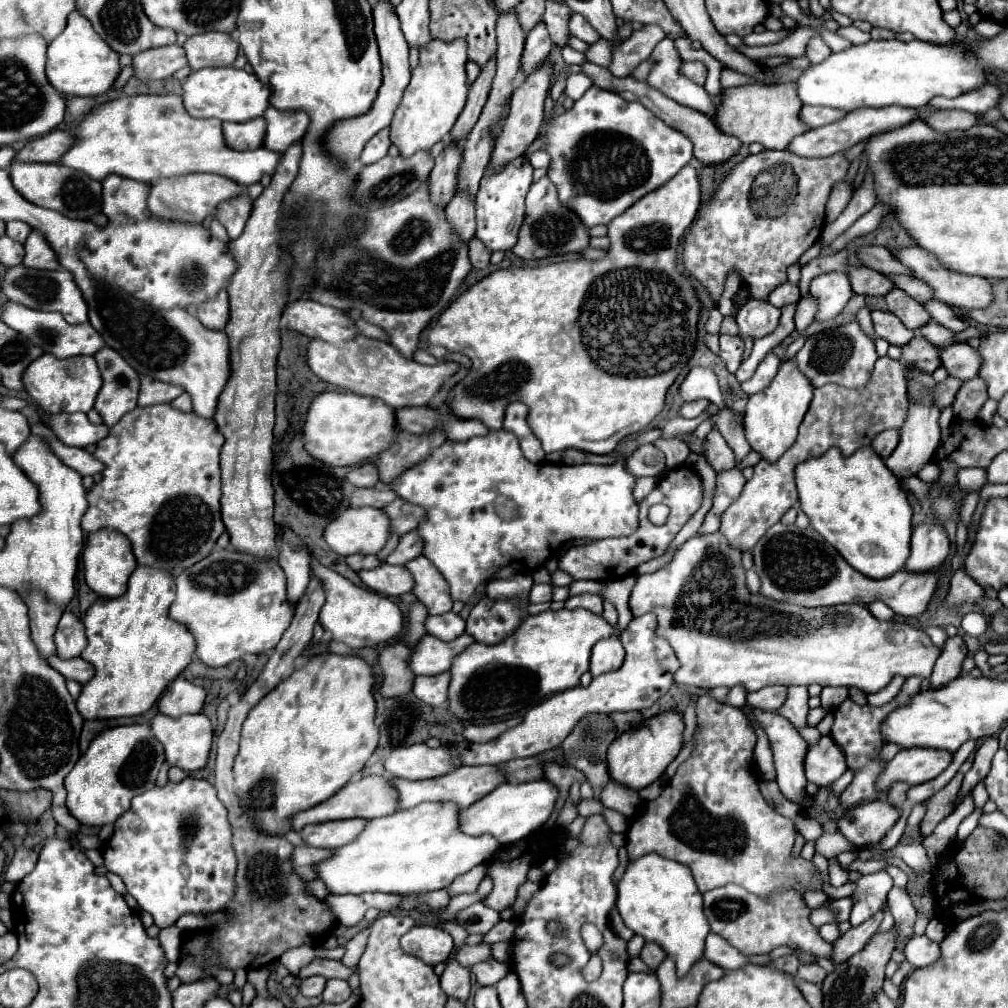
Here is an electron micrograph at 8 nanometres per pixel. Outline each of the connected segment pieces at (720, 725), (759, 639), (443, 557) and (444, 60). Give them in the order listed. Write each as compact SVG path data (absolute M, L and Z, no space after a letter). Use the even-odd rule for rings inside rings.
M703 694L695 704L697 730L693 734L693 752L681 762L675 776L667 782L661 796L647 802L639 820L635 820L627 832L627 860L633 862L645 854L659 854L663 858L687 864L705 894L713 888L725 884L737 884L757 896L767 896L773 890L789 890L795 884L807 886L809 890L821 890L821 876L813 862L805 862L801 856L793 858L793 842L799 834L795 822L775 812L773 806L765 802L759 790L759 780L753 770L753 750L757 744L757 734L741 708L725 706L717 702L711 694Z
M721 532L699 534L689 538L671 558L669 564L653 574L643 574L631 594L631 612L641 616L645 612L657 614L657 634L667 638L673 646L681 668L675 672L675 684L691 688L733 688L743 686L747 692L765 686L855 686L863 692L881 690L895 674L909 678L929 678L939 648L935 648L923 630L911 628L903 622L879 622L871 616L867 606L839 604L829 608L803 608L789 602L751 594L745 584L745 568L741 564L741 550L733 548Z
M493 430L487 436L471 438L459 444L447 440L443 446L433 450L429 458L409 468L397 482L391 486L379 482L377 488L391 488L405 502L419 504L427 510L427 520L417 528L425 540L423 556L427 556L445 576L453 600L467 604L475 600L475 588L481 582L509 578L523 572L523 566L525 572L535 572L567 540L603 540L633 534L639 528L639 508L633 498L635 482L637 478L629 474L623 458L607 466L559 466L549 462L533 464L525 460L519 442L511 432Z
M433 38L425 48L419 50L419 64L411 74L411 82L405 88L403 100L391 120L391 142L399 148L401 156L411 156L417 150L431 148L443 140L455 120L459 118L467 98L467 42L457 38L451 42Z

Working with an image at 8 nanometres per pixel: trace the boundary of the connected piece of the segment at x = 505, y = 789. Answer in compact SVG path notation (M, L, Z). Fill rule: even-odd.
M535 780L525 784L501 784L485 798L477 800L475 804L459 812L459 830L469 836L491 834L499 844L517 842L527 834L531 834L533 830L541 828L549 820L557 794L559 794L557 786L547 780Z

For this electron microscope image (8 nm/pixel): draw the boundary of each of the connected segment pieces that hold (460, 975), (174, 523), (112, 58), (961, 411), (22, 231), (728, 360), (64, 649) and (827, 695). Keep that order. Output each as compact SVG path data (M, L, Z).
M455 954L447 960L447 968L441 974L441 988L445 990L447 996L455 996L461 998L461 1002L467 1000L469 996L469 970L463 968L461 964L457 964Z
M157 404L149 408L135 408L109 430L109 438L97 444L95 458L105 462L103 480L89 492L89 508L81 520L85 534L99 528L115 528L123 532L131 544L137 564L161 566L163 570L181 572L209 554L225 530L219 512L221 478L219 478L219 450L223 434L215 420L203 418L195 412L181 412L171 404Z
M77 10L69 14L63 34L59 34L47 50L47 78L65 96L95 98L109 92L121 72L119 54L93 30L93 26Z
M973 378L963 382L957 398L953 402L953 410L957 418L977 418L983 402L987 400L987 384L983 378Z
M9 222L7 224L7 236L13 238L13 240L17 240L17 242L21 242L21 244L27 240L29 232L31 232L31 228L25 226L23 222Z
M721 334L721 352L719 352L719 356L725 362L727 370L731 374L735 374L741 360L743 360L743 342L741 342L741 338Z
M63 612L63 618L57 624L57 632L53 640L59 658L79 658L81 652L87 648L85 628L81 620L71 612Z
M823 688L821 692L821 706L825 710L833 710L843 700L849 698L849 688Z

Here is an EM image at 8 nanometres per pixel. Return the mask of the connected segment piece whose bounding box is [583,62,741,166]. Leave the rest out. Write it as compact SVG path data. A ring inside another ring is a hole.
M585 62L585 64L583 64L583 74L587 74L587 76L593 80L593 84L599 86L599 88L603 88L603 90L611 90L611 92L619 94L621 98L625 98L625 100L629 100L629 102L641 102L641 104L647 106L657 118L661 118L667 126L671 126L671 128L679 130L681 134L685 134L685 136L691 140L691 144L693 144L693 154L695 154L695 158L697 158L701 164L705 164L705 166L723 164L723 162L727 162L729 158L733 158L733 156L739 152L739 148L741 148L741 142L737 142L737 138L729 138L727 134L721 134L721 132L717 130L717 126L713 126L713 120L711 120L707 114L677 104L675 100L667 98L667 96L661 94L659 90L647 86L647 82L639 82L639 80L635 80L633 76L617 78L617 76L613 76L607 68L595 66L595 64L591 64L591 62Z

